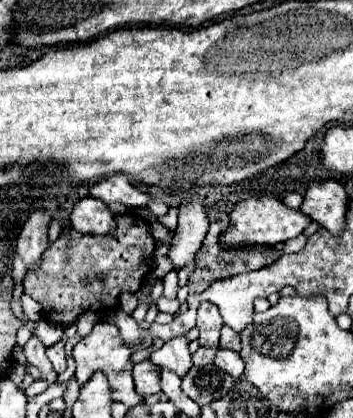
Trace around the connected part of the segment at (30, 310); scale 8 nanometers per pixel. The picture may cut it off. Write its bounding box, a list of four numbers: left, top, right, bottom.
[23,294,43,320]

